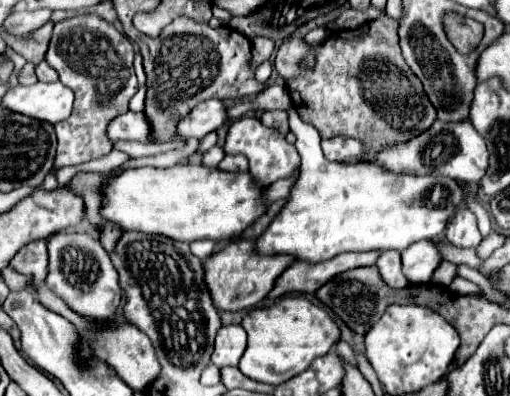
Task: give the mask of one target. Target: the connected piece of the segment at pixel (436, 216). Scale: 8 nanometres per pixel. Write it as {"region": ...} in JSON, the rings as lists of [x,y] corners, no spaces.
{"region":[[[288,110],[288,120],[290,130],[296,136],[302,166],[288,202],[254,242],[254,250],[262,256],[286,254],[298,262],[318,264],[344,252],[402,252],[418,240],[432,240],[440,236],[454,214],[452,204],[462,204],[464,200],[460,186],[450,178],[442,178],[440,182],[436,178],[430,182],[430,178],[418,176],[398,178],[374,164],[326,162],[318,130],[312,124],[302,122],[296,110]]]}

